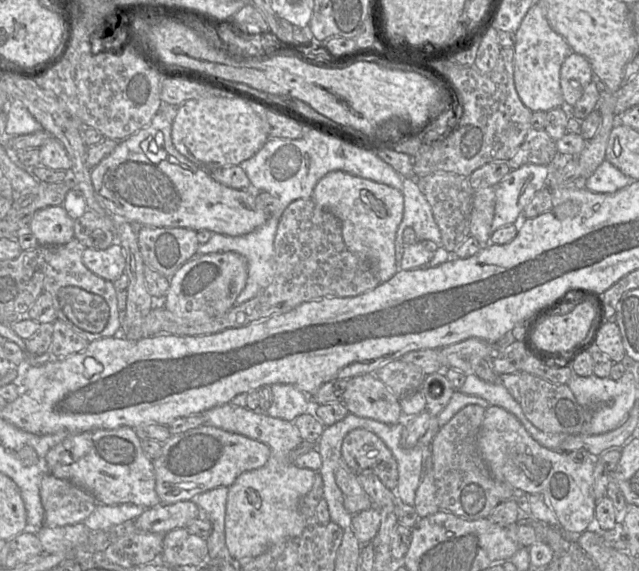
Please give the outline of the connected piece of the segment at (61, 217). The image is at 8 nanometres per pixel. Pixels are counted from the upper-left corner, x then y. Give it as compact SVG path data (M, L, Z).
M62 205L46 207L33 215L29 229L40 247L63 245L74 238L74 219Z

